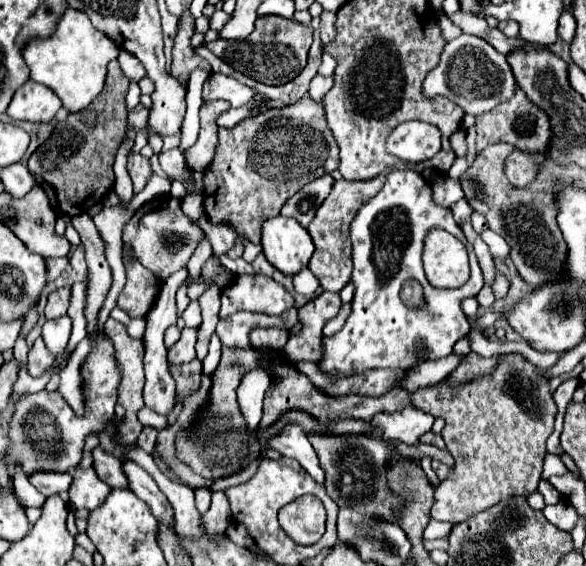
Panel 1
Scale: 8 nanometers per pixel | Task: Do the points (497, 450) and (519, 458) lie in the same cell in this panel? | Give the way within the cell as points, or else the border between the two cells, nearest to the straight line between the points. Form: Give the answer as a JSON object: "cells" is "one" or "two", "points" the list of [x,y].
{"cells":"one","points":[[509,456]]}

